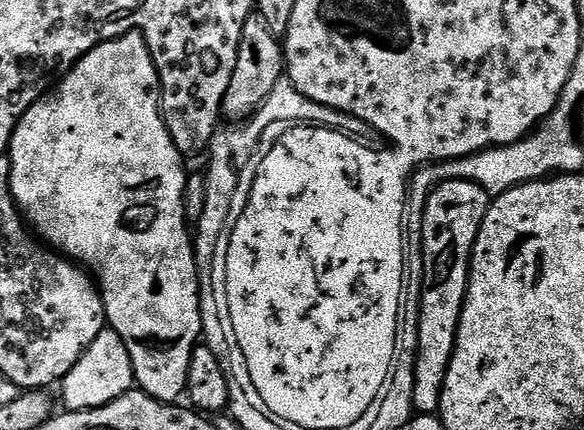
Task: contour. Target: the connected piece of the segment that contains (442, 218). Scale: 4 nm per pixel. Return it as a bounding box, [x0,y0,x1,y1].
[413,180,487,414]

